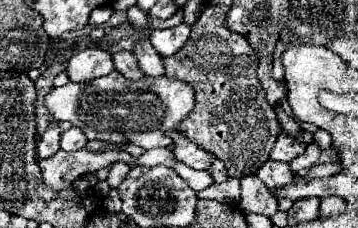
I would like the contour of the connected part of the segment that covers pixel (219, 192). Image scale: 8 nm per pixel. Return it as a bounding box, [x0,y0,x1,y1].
[197,178,241,204]

